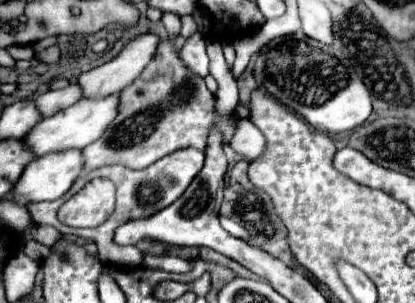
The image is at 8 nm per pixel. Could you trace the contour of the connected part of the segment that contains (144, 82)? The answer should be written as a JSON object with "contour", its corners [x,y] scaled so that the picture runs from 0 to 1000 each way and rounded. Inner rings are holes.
{"contour":[[[414,92],[405,132],[381,152],[381,178],[347,224],[347,238],[294,297],[289,310],[289,376],[260,416],[241,462],[202,488],[202,554],[207,568],[260,548],[294,541],[308,554],[352,554],[366,535],[386,528],[400,508],[414,508],[434,488],[467,482],[477,495],[496,488],[496,455],[511,409],[525,409],[540,436],[540,469],[549,475],[573,389],[554,376],[549,389],[525,396],[516,370],[516,317],[496,290],[492,264],[463,244],[434,198],[419,132],[434,99]]]}

